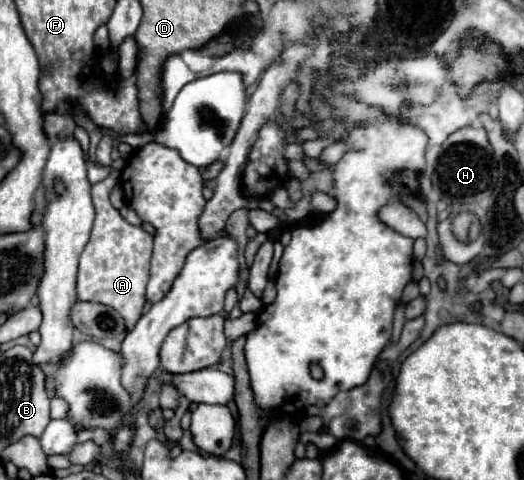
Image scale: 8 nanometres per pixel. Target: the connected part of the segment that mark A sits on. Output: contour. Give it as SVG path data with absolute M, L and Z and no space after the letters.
M112 170L110 176L92 186L92 202L96 208L96 220L92 226L90 240L80 254L78 266L78 300L100 302L112 306L128 324L128 330L138 322L142 308L146 304L146 284L150 272L150 256L152 256L152 234L144 232L140 226L128 224L120 212L110 204L110 190L118 184L120 172Z

